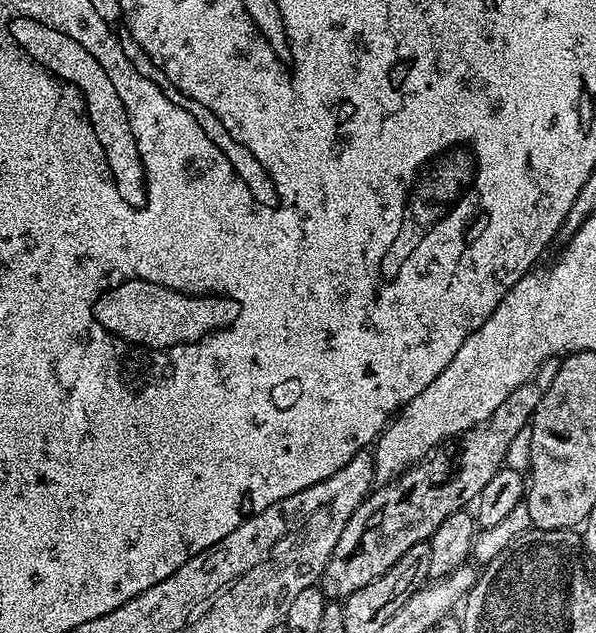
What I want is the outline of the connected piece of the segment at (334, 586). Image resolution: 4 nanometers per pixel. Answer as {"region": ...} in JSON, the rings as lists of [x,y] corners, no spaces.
{"region":[[[560,361],[542,362],[534,375],[524,380],[524,384],[520,384],[520,388],[516,388],[516,392],[512,392],[512,396],[508,396],[508,400],[504,400],[504,404],[500,404],[496,412],[492,412],[489,420],[468,428],[453,440],[443,441],[442,445],[434,447],[429,456],[398,475],[393,482],[379,485],[367,494],[358,510],[352,512],[348,524],[344,524],[344,532],[340,532],[340,540],[336,540],[336,548],[320,579],[327,599],[344,600],[352,592],[364,588],[364,584],[372,584],[372,580],[384,576],[384,572],[388,572],[388,568],[392,568],[392,564],[396,564],[396,560],[400,560],[400,556],[404,556],[404,552],[408,552],[412,544],[429,542],[436,528],[440,528],[440,524],[444,524],[444,520],[448,520],[452,512],[467,509],[477,499],[478,494],[484,492],[484,484],[488,484],[488,480],[492,480],[492,476],[506,466],[512,440],[516,440],[520,428],[530,425],[530,417],[536,412],[540,400],[544,400],[544,392],[548,392],[556,372],[560,372]]]}

